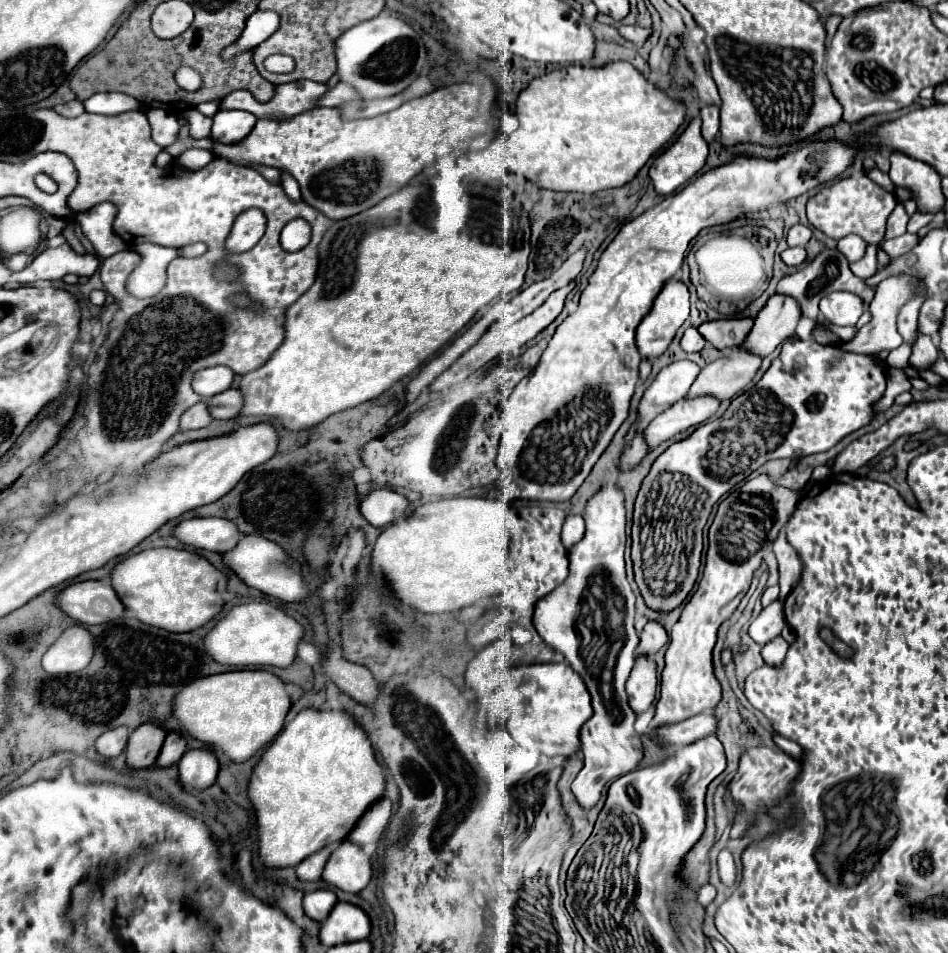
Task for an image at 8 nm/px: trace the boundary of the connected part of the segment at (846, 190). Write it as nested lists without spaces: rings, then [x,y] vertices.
[[[868,176],[860,178],[840,178],[834,180],[830,186],[822,188],[810,202],[808,202],[808,220],[828,234],[834,240],[840,240],[848,234],[858,234],[868,244],[878,244],[884,238],[886,220],[896,206],[896,198],[872,182]]]

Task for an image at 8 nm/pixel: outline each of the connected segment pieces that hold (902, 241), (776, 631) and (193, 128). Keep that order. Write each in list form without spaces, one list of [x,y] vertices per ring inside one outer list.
[[[906,232],[906,234],[898,236],[898,238],[892,238],[892,240],[884,242],[882,248],[890,254],[890,258],[896,258],[896,256],[902,256],[902,254],[910,252],[910,248],[914,248],[914,244],[918,244],[918,240],[920,240],[918,234]]]
[[[776,600],[774,604],[770,604],[768,608],[762,610],[762,614],[750,624],[748,634],[758,642],[758,644],[766,644],[772,638],[780,636],[782,628],[786,626],[786,616],[784,616],[784,602]]]
[[[191,108],[184,112],[186,120],[188,120],[188,126],[190,126],[190,136],[195,139],[210,138],[212,118],[200,114],[196,108]]]

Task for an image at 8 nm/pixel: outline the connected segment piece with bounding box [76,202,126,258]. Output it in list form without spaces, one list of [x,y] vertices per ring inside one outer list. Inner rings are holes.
[[[104,202],[76,216],[76,222],[82,226],[82,232],[92,242],[95,253],[103,258],[126,250],[126,244],[112,230],[114,216],[116,216],[116,208],[110,202]]]

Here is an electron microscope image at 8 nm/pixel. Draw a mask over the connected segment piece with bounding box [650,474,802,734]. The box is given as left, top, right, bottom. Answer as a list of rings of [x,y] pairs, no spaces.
[[[766,474],[748,480],[742,488],[730,492],[718,506],[716,518],[710,526],[708,554],[704,564],[704,576],[682,610],[680,620],[672,626],[672,642],[666,650],[666,666],[662,672],[660,700],[656,704],[656,716],[650,722],[654,734],[660,726],[678,724],[694,714],[712,710],[722,698],[722,686],[714,676],[712,650],[716,644],[718,628],[738,608],[740,600],[750,588],[752,574],[762,564],[762,544],[774,524],[774,538],[780,528],[790,520],[802,494],[774,484]]]

